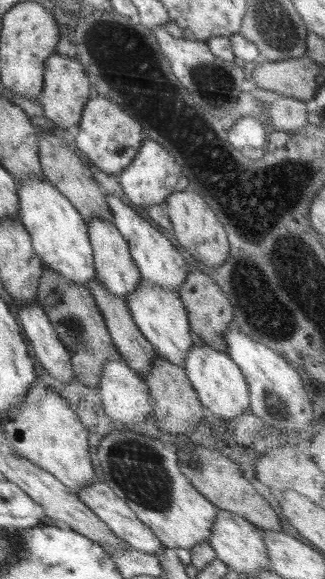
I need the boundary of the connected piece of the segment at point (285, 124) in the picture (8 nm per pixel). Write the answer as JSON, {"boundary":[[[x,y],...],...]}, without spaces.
{"boundary":[[[279,96],[269,109],[268,121],[274,131],[295,131],[308,124],[308,110],[304,101]]]}

